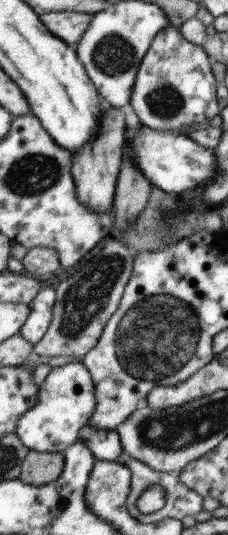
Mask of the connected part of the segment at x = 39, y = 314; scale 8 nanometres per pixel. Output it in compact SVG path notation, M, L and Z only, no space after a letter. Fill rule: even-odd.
M44 288L38 291L38 294L27 304L29 310L28 318L24 320L19 332L26 342L33 345L42 338L50 324L54 301L55 290Z

